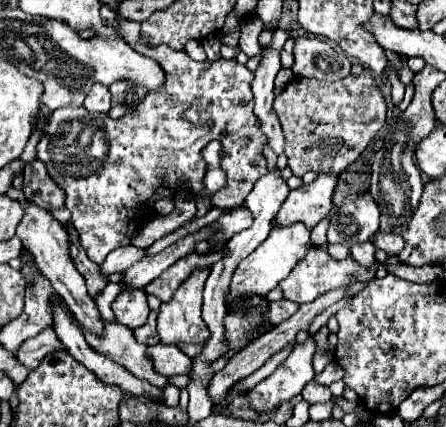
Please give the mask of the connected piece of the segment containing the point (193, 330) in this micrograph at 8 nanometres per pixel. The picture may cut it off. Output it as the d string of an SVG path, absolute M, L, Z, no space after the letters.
M201 268L195 270L191 274L189 280L185 280L173 294L173 298L169 302L163 302L159 308L159 316L157 316L157 332L161 336L163 344L177 344L177 342L189 342L189 344L197 344L197 342L205 342L209 338L209 330L201 318L201 304L203 304L203 286L205 280L209 276L209 268Z

